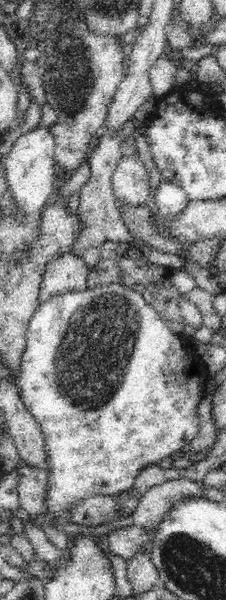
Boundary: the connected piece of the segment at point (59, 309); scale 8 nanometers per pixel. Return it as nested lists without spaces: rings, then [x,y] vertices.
[[[123,284],[93,285],[92,287],[86,286],[83,290],[67,291],[48,298],[34,309],[26,327],[26,346],[21,356],[18,394],[25,403],[27,413],[38,423],[45,439],[45,451],[47,451],[47,463],[49,463],[49,468],[46,471],[47,516],[55,522],[48,524],[44,521],[46,516],[43,516],[37,523],[44,529],[51,526],[64,531],[63,527],[71,522],[62,522],[62,516],[68,517],[81,500],[90,496],[111,496],[123,492],[133,484],[143,468],[157,466],[163,458],[171,456],[173,452],[181,450],[185,444],[189,444],[197,438],[201,384],[209,378],[209,372],[203,364],[202,355],[197,354],[195,350],[187,349],[187,346],[189,346],[187,341],[168,327],[163,316],[145,300],[144,295]]]

